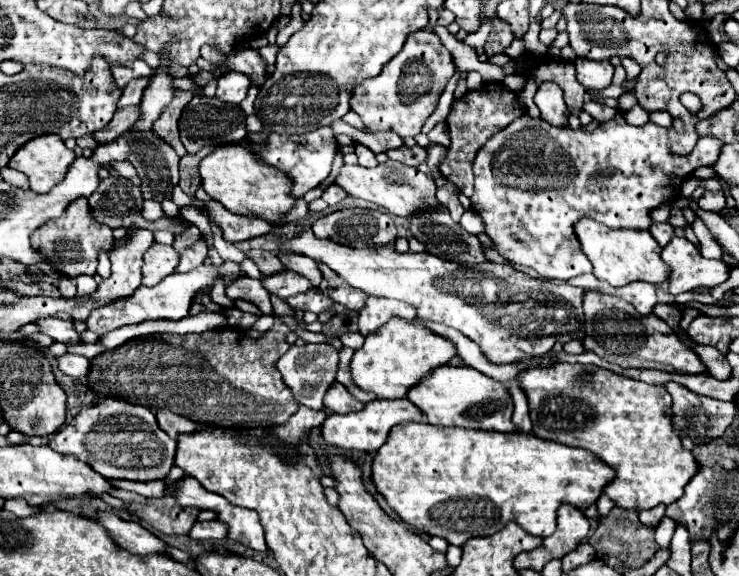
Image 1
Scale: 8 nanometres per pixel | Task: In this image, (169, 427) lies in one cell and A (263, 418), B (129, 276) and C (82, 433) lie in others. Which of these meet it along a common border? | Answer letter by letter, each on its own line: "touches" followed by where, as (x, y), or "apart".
A: touches (178, 414)
B: apart
C: touches (161, 428)

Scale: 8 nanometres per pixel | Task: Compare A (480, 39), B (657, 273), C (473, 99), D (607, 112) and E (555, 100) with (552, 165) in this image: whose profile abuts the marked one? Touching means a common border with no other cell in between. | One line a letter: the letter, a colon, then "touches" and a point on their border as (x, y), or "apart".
A: apart
B: touches (601, 223)
C: touches (483, 145)
D: touches (611, 118)
E: touches (552, 123)

